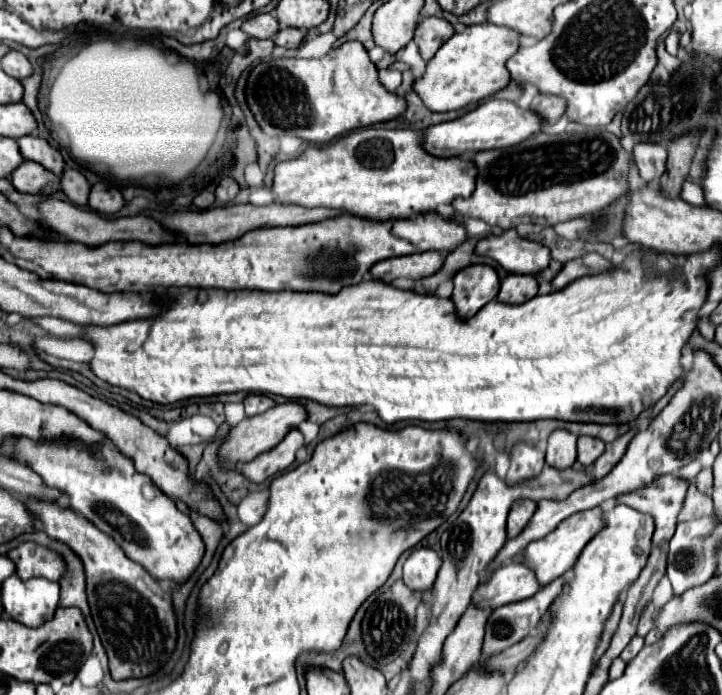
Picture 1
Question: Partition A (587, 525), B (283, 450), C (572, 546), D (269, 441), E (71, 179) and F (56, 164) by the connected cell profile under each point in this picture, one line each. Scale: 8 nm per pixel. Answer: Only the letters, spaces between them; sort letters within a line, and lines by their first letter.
A C
B
D
E
F

